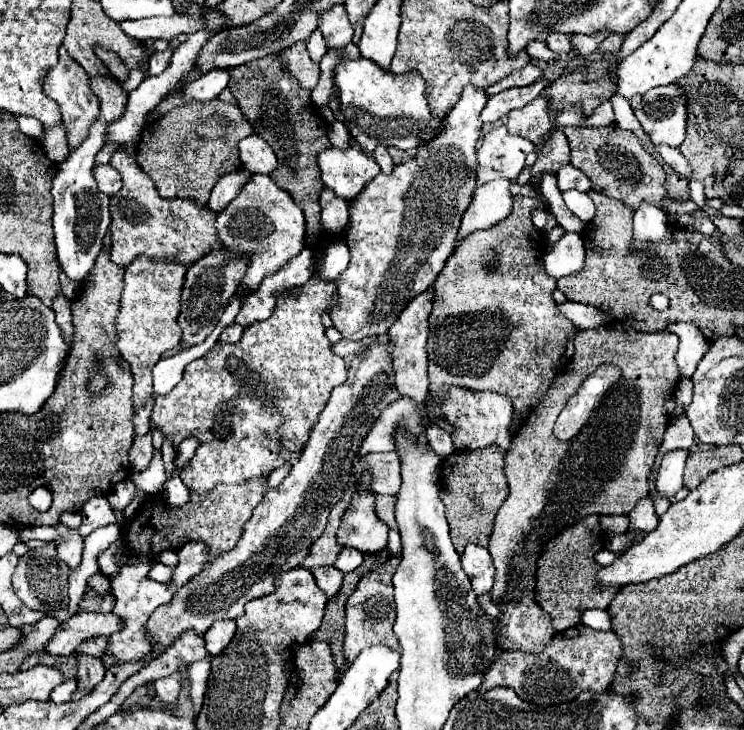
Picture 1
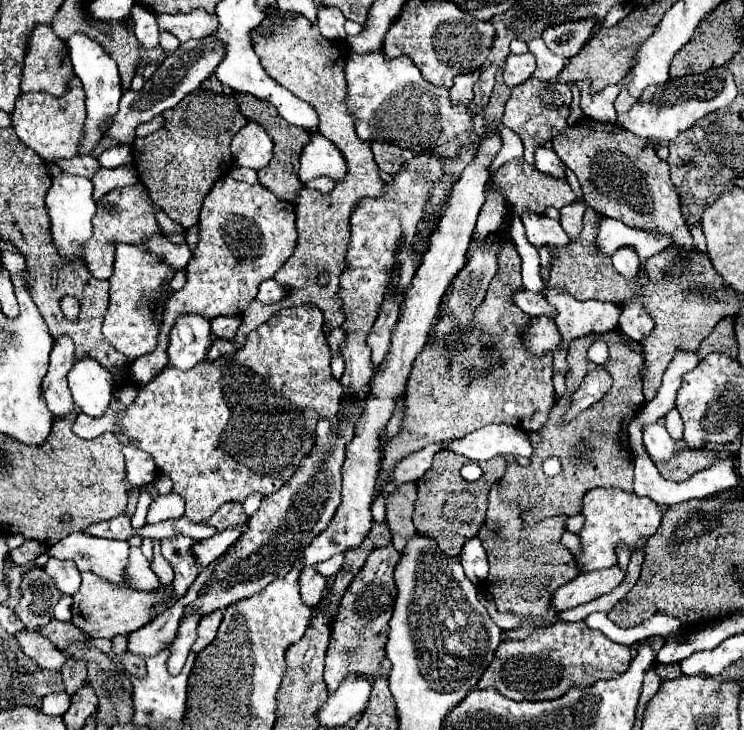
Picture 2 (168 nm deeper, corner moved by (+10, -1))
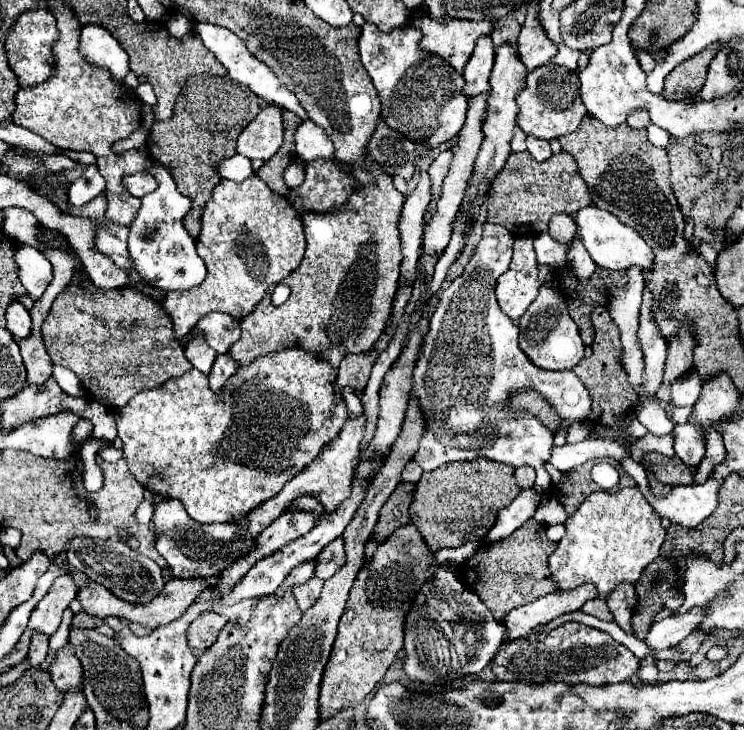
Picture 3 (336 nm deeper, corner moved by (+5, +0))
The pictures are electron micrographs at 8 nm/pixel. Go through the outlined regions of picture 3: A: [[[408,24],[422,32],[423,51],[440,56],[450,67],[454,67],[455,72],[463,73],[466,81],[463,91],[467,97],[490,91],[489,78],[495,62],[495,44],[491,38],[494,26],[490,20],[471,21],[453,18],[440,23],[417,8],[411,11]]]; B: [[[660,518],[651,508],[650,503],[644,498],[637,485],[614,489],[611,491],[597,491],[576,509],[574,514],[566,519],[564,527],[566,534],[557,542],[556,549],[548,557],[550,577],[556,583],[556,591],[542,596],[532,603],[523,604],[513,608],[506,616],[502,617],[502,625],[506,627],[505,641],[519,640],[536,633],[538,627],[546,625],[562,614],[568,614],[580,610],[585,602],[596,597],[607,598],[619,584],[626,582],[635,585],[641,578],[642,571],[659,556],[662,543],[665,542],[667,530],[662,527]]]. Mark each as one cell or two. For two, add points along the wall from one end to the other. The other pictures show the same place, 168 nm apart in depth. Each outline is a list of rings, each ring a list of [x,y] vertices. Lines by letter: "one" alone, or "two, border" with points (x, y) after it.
A: two, border (490, 35), (481, 35), (476, 40), (471, 56), (462, 69), (463, 72)
B: two, border (556, 590), (567, 591), (582, 583), (589, 582), (594, 586), (598, 596)

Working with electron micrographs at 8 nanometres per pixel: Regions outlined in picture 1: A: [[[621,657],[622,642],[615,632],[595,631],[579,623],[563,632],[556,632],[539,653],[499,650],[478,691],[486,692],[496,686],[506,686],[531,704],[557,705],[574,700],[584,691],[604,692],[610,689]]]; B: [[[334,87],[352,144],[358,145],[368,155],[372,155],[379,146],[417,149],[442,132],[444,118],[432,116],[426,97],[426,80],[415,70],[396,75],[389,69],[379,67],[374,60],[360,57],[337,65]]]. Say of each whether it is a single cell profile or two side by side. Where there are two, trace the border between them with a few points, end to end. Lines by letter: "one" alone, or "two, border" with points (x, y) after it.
A: one
B: one

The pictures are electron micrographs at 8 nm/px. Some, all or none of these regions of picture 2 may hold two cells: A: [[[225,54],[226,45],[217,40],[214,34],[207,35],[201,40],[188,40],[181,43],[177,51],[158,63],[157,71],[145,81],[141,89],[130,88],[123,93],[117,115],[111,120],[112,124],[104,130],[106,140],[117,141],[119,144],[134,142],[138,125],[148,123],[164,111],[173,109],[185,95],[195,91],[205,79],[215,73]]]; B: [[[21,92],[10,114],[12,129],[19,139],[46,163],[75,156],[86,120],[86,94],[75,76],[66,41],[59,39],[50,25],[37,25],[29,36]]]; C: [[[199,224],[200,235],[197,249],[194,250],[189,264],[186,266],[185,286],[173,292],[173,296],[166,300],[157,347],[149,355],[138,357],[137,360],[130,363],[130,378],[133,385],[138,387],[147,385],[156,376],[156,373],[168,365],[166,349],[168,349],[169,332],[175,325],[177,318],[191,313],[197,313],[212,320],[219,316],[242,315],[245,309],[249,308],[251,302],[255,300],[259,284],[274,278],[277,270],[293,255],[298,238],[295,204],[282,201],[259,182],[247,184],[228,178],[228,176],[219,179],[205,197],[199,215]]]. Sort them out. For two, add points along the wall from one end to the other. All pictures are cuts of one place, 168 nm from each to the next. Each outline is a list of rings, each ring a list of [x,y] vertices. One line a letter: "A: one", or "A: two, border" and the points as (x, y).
A: one
B: two, border (74, 75), (69, 82), (68, 90), (60, 96), (42, 91), (22, 93)
C: one

